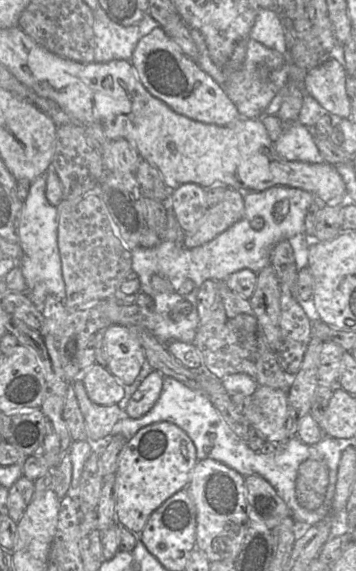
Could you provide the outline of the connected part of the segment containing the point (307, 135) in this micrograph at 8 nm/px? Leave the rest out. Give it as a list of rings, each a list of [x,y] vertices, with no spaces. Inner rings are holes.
[[[282,120],[286,124],[283,134],[274,142],[274,147],[278,155],[287,161],[297,161],[310,164],[319,164],[324,162],[324,158],[319,152],[314,141],[314,133],[311,128],[308,128],[298,121],[287,123],[287,121]]]

